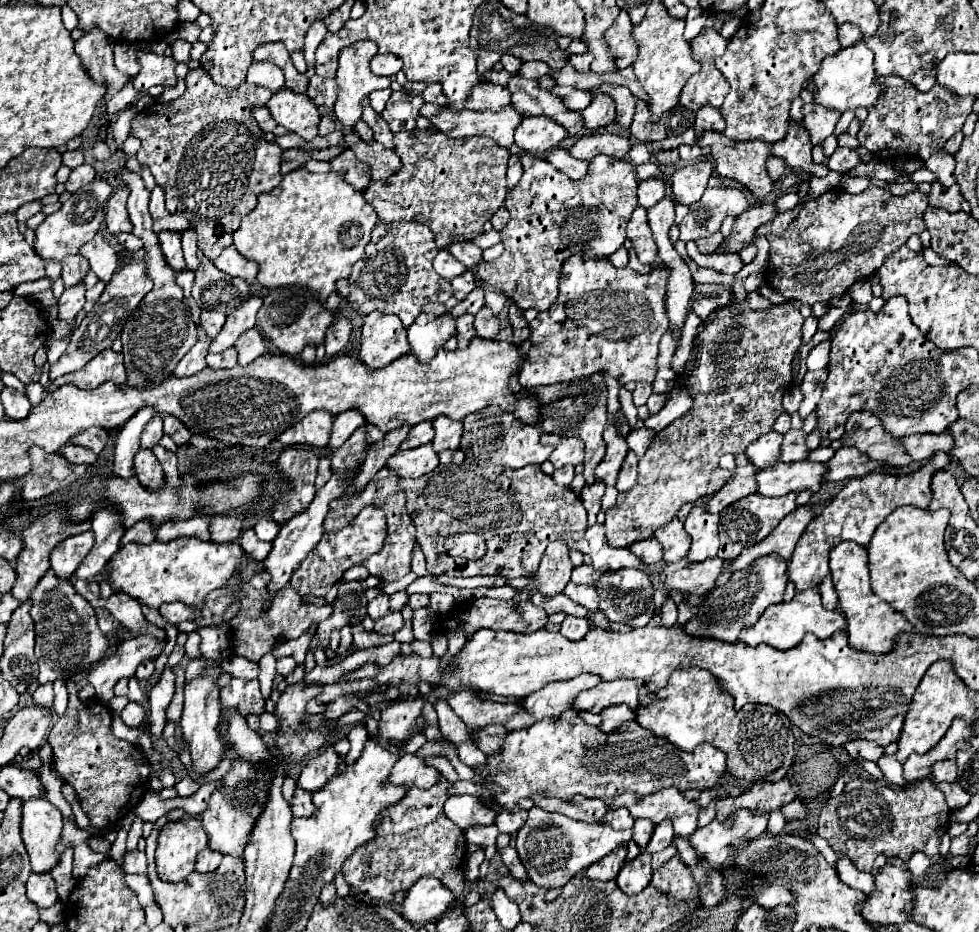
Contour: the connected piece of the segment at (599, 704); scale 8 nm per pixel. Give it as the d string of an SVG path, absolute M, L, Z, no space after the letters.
M638 680L600 682L596 688L590 688L578 694L578 700L574 702L574 710L590 710L594 714L600 714L602 708L608 708L614 704L626 704L634 712L638 712L640 710L638 696L640 696Z

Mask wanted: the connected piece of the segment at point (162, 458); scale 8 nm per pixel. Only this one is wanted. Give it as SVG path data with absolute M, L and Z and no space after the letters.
M158 444L158 446L154 446L154 448L152 448L152 452L156 454L158 462L162 464L168 484L170 484L172 488L176 488L176 490L178 490L180 474L178 474L178 468L176 468L176 454L174 454L174 452L170 452L170 450L166 450L166 448L162 448L160 444Z

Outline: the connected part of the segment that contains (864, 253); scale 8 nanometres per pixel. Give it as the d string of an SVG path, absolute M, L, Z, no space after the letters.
M800 182L796 190L804 206L782 236L770 238L770 262L764 280L784 298L796 298L804 304L828 302L844 294L860 276L872 276L886 256L904 246L912 234L926 228L922 214L928 200L918 190L898 198L870 184L860 194L830 190L810 202L806 202L806 182Z

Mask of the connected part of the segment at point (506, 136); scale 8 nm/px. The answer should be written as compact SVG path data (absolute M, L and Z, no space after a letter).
M506 106L502 112L450 112L447 107L442 114L432 118L434 126L452 138L466 136L488 136L496 140L500 148L510 148L514 142L514 130L522 122L522 116Z

